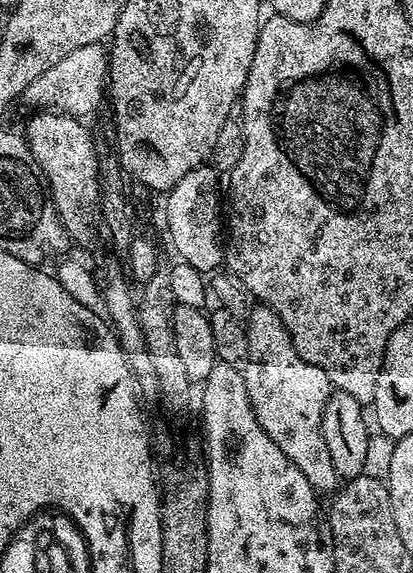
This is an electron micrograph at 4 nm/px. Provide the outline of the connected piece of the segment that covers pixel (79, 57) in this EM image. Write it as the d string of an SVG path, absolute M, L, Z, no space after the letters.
M99 44L81 46L61 62L49 66L41 78L29 82L29 86L23 92L22 99L28 100L35 110L54 110L76 118L87 118L90 112L99 108L99 103L105 100L105 81L109 76L109 56L106 51L102 52Z

